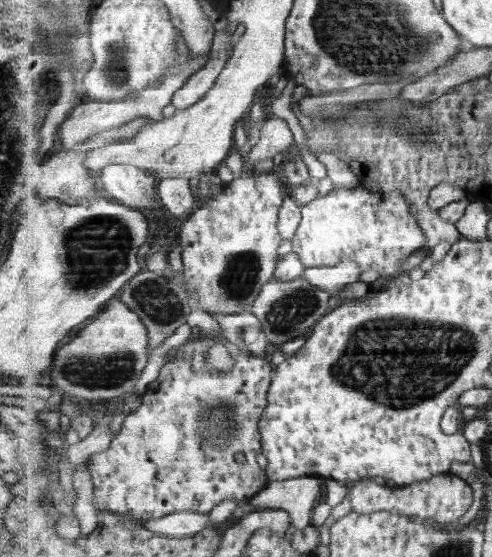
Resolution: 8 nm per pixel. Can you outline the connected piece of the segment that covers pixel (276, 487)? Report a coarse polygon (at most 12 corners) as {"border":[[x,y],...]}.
{"border":[[318,476],[269,481],[249,501],[255,510],[282,508],[292,532],[313,522]]}

